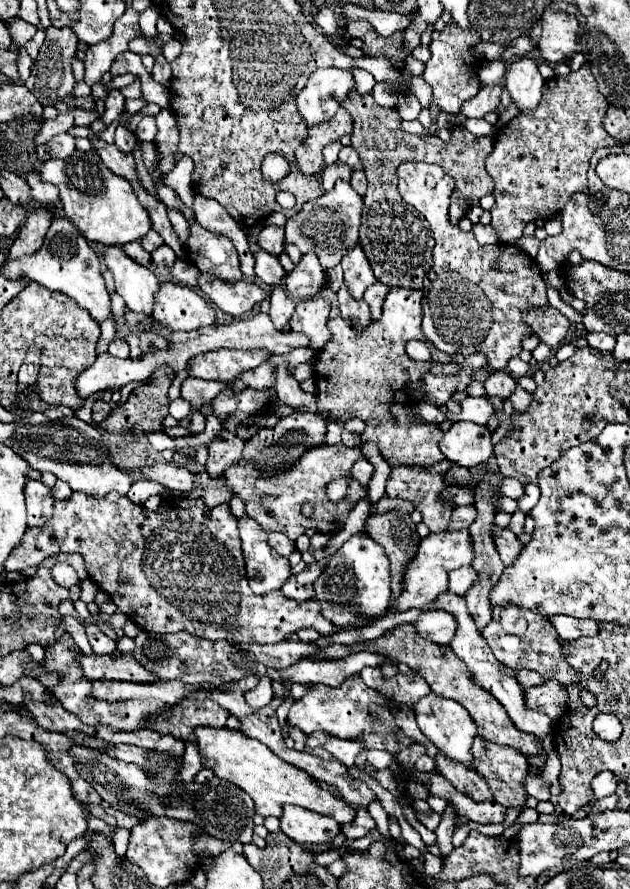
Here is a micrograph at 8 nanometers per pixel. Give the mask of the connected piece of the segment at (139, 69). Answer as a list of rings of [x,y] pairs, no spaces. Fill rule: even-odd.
[[[125,51],[123,55],[119,55],[119,57],[115,59],[115,63],[113,63],[113,67],[111,67],[111,73],[113,73],[113,77],[117,77],[117,75],[123,75],[123,73],[143,75],[143,73],[147,73],[147,71],[145,71],[139,55],[135,55],[135,53],[131,53],[131,51]]]

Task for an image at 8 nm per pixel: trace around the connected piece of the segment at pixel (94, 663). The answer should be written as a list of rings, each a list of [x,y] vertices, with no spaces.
[[[109,653],[109,655],[81,655],[79,659],[83,673],[87,679],[117,679],[117,681],[133,681],[133,683],[153,683],[153,675],[145,671],[131,653]]]

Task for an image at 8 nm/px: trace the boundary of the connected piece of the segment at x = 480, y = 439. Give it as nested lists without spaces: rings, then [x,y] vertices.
[[[457,421],[439,443],[443,455],[461,467],[473,467],[493,455],[491,431],[471,421]]]

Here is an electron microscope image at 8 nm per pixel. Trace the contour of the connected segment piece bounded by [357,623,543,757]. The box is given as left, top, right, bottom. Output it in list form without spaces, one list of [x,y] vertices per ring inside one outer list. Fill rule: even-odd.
[[[413,623],[395,625],[393,629],[383,633],[379,639],[357,643],[357,649],[367,651],[367,653],[377,653],[377,655],[387,655],[387,657],[391,657],[399,663],[405,663],[411,669],[419,671],[425,677],[425,681],[429,683],[433,693],[437,693],[441,697],[447,697],[447,699],[455,699],[459,705],[463,705],[469,711],[471,719],[477,725],[477,735],[479,737],[483,737],[487,741],[493,741],[493,743],[509,745],[509,747],[517,749],[519,753],[523,753],[527,757],[539,757],[543,753],[543,739],[535,739],[535,735],[527,735],[527,733],[519,731],[513,725],[513,721],[509,719],[505,707],[495,697],[491,697],[487,691],[483,691],[481,687],[477,687],[471,681],[471,675],[467,673],[465,663],[455,655],[455,651],[451,651],[449,645],[439,647],[437,643],[421,639],[421,635],[415,631]]]

